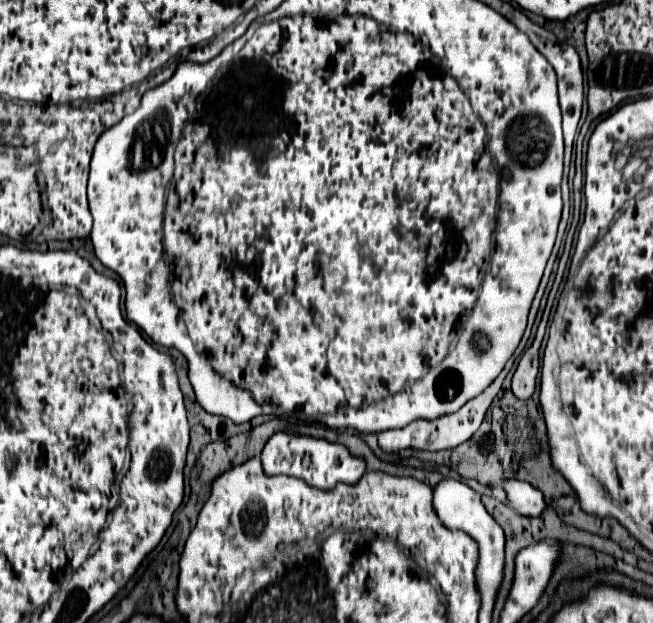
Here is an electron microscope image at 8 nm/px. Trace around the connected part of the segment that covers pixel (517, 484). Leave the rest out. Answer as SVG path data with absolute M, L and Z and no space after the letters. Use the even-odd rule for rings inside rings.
M503 480L501 488L505 490L507 504L521 516L539 516L545 510L543 494L537 492L537 488L531 484L521 480Z

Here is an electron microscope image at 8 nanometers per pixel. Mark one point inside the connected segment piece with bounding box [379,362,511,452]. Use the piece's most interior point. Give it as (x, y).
(448, 431)

